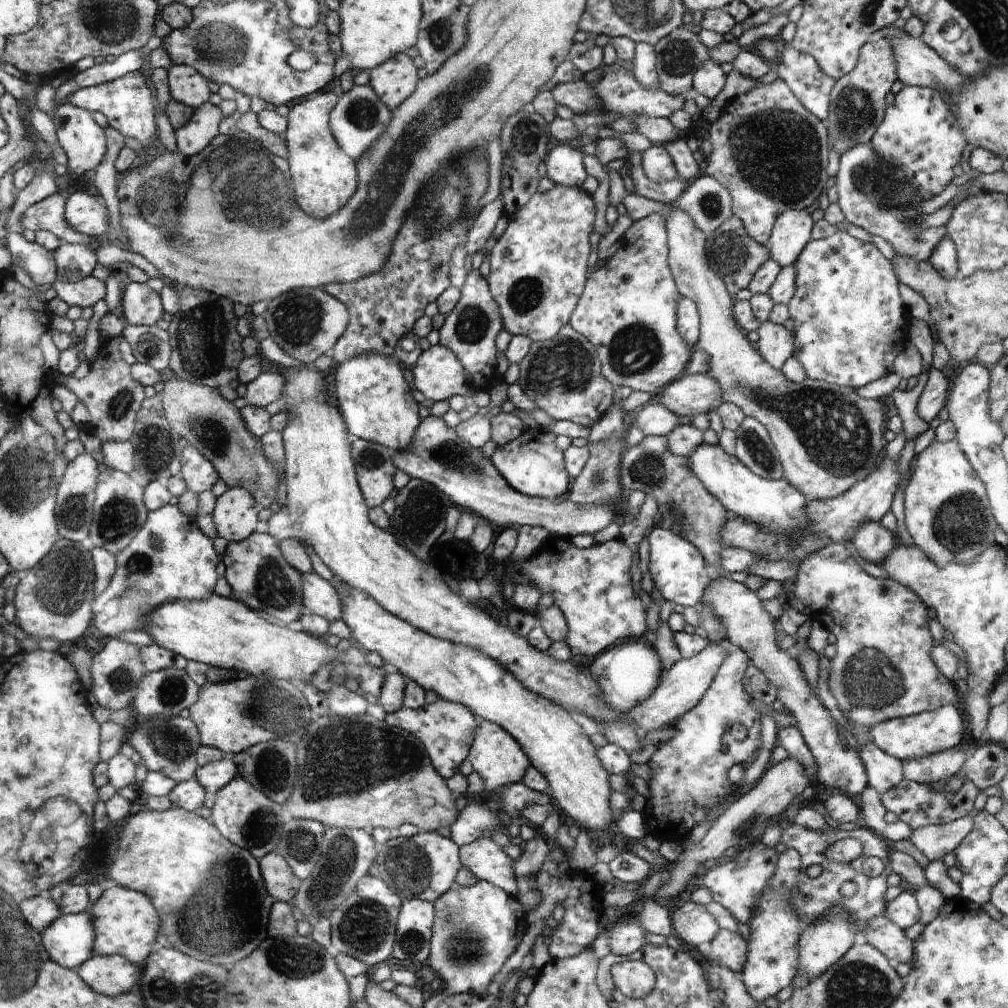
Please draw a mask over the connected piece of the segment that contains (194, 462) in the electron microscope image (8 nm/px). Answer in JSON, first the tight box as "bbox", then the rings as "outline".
{"bbox":[180,445,216,495],"outline":[[[192,445],[184,447],[180,475],[187,484],[187,490],[197,495],[203,493],[204,490],[211,491],[212,484],[216,482],[216,472],[212,468],[212,462]]]}

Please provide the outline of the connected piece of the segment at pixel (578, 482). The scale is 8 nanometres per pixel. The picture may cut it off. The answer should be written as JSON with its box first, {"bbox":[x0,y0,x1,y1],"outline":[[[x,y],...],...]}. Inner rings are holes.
{"bbox":[566,439,626,505],"outline":[[[626,439],[588,445],[589,457],[566,497],[579,505],[612,505],[620,494],[619,464]]]}

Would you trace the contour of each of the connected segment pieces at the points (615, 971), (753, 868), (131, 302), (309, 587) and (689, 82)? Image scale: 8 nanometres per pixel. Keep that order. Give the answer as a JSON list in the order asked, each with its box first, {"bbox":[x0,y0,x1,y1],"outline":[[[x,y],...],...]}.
[{"bbox":[611,961,655,999],"outline":[[[622,961],[611,968],[613,984],[624,998],[640,999],[655,985],[654,971],[642,961]]]},{"bbox":[702,841,779,924],"outline":[[[759,841],[741,850],[734,861],[720,864],[719,867],[708,868],[707,874],[702,877],[702,882],[710,890],[713,900],[728,910],[737,922],[748,924],[754,916],[758,898],[764,894],[764,890],[768,888],[768,882],[778,870],[778,862],[779,855],[774,848],[767,847]]]},{"bbox":[122,281,166,326],"outline":[[[132,281],[122,299],[125,317],[132,325],[156,326],[166,316],[163,296],[147,283]]]},{"bbox":[302,571,342,622],"outline":[[[314,571],[302,574],[303,605],[328,622],[341,619],[342,603],[337,590]]]},{"bbox":[655,28,709,95],"outline":[[[677,28],[655,44],[659,88],[664,92],[684,95],[693,88],[693,76],[709,58],[706,48],[696,33]]]}]

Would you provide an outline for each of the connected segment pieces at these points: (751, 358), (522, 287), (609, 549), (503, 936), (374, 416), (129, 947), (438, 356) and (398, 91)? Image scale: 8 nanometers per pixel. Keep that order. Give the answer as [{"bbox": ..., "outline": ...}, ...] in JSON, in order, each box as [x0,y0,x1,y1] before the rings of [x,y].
[{"bbox":[667,207,887,499],"outline":[[[674,207],[667,218],[668,240],[672,240],[672,272],[676,272],[676,284],[680,284],[682,297],[697,304],[699,312],[699,339],[695,350],[708,355],[710,375],[721,388],[722,402],[732,403],[746,417],[761,422],[769,432],[771,441],[778,451],[783,474],[788,483],[799,489],[806,496],[815,499],[833,499],[844,495],[846,491],[868,478],[887,458],[884,452],[884,430],[886,430],[886,408],[880,399],[866,399],[858,395],[855,389],[842,385],[830,384],[814,379],[804,379],[792,383],[780,369],[776,369],[762,355],[758,354],[746,336],[740,332],[739,324],[732,316],[732,298],[726,282],[710,267],[707,255],[708,235],[700,229],[695,220],[685,210]]]},{"bbox":[487,185,594,341],"outline":[[[555,185],[548,193],[534,193],[516,214],[508,217],[506,230],[489,252],[491,269],[487,280],[510,334],[526,335],[533,341],[545,341],[554,339],[570,322],[583,294],[582,288],[587,284],[588,254],[592,248],[588,236],[594,222],[594,202],[590,194],[582,188],[564,185]]]},{"bbox":[514,535,646,656],"outline":[[[550,535],[532,553],[514,576],[514,584],[526,580],[541,594],[550,592],[567,619],[567,639],[572,654],[596,656],[612,646],[612,642],[644,638],[646,614],[630,584],[632,550],[622,539],[594,543],[578,548],[571,538]]]},{"bbox":[428,879,530,996],"outline":[[[482,879],[469,887],[455,884],[435,900],[434,905],[434,934],[428,966],[443,980],[442,989],[449,995],[476,993],[483,996],[492,979],[526,938],[530,926],[527,910],[517,897]]]},{"bbox":[331,351,421,451],"outline":[[[366,351],[334,366],[331,378],[348,432],[352,432],[358,439],[372,441],[394,451],[406,450],[408,446],[412,446],[416,429],[421,423],[418,416],[420,408],[410,394],[398,362],[382,353]]]},{"bbox":[88,885,163,967],"outline":[[[118,885],[105,890],[88,911],[95,922],[96,955],[122,955],[143,967],[156,953],[154,948],[156,942],[159,942],[159,932],[162,930],[163,920],[151,896],[124,885]]]},{"bbox":[411,345,473,402],"outline":[[[431,345],[411,370],[416,388],[426,399],[436,402],[449,400],[456,394],[469,399],[473,395],[467,369],[452,349],[445,346]]]},{"bbox":[369,53,418,112],"outline":[[[405,53],[391,56],[370,72],[369,85],[392,112],[414,94],[418,84],[416,66]]]}]

